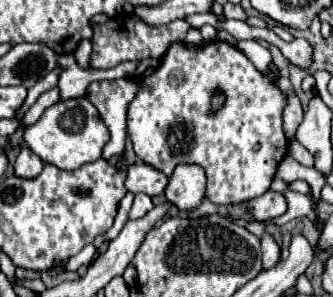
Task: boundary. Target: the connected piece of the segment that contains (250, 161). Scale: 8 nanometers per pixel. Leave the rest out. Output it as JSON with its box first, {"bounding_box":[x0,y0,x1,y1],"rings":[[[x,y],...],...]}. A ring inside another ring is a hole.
{"bounding_box":[128,40,290,204],"rings":[[[210,40],[202,48],[190,48],[184,42],[174,42],[164,52],[160,66],[148,78],[140,78],[140,90],[128,108],[128,136],[134,144],[134,152],[152,168],[170,176],[178,164],[198,164],[208,178],[208,200],[214,204],[240,204],[262,196],[280,166],[288,156],[290,140],[282,128],[282,110],[288,104],[288,96],[278,86],[280,72],[272,62],[268,72],[258,70],[250,58],[236,46],[224,40]],[[222,92],[226,104],[218,112],[210,112],[210,96]]]}

